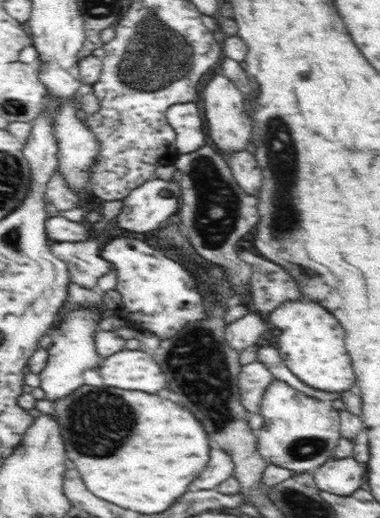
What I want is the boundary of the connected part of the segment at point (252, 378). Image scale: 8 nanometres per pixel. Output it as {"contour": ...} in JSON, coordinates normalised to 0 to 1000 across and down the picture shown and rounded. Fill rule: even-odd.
{"contour":[[[679,695],[634,707],[629,761],[634,780],[658,797],[684,797],[684,776],[716,737],[718,722]]]}

